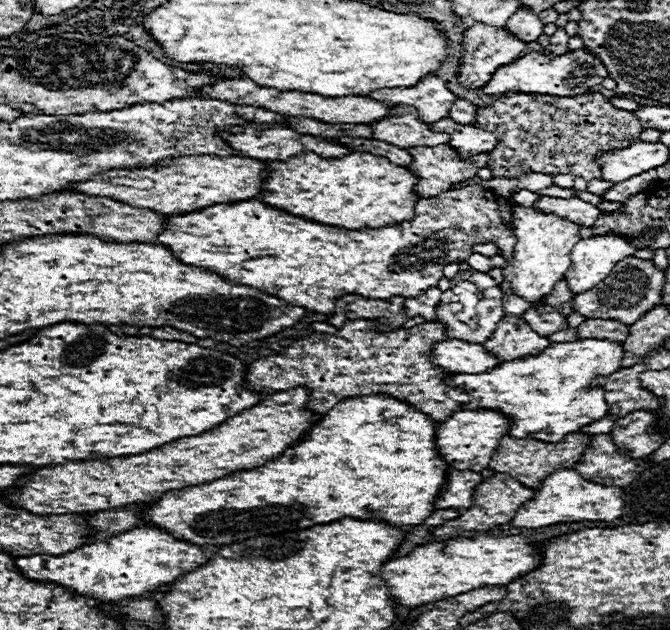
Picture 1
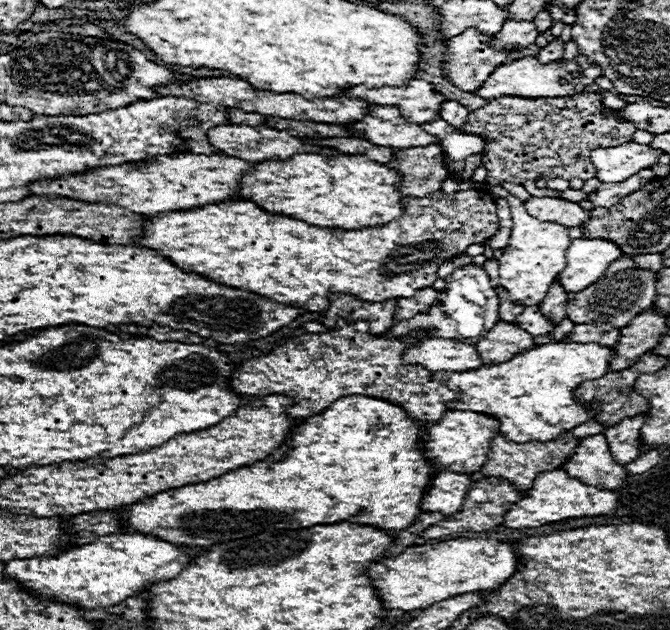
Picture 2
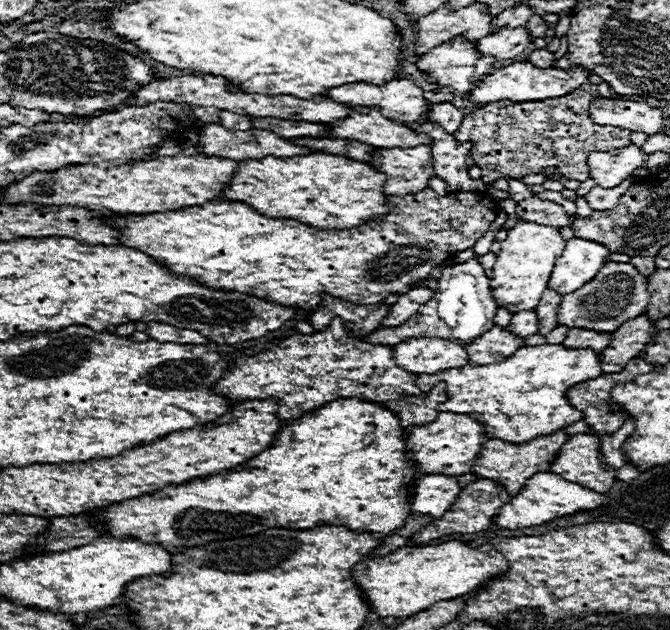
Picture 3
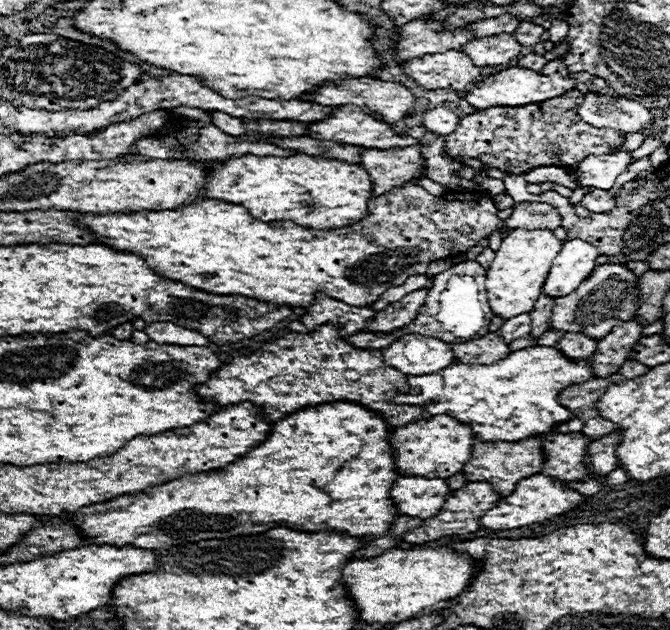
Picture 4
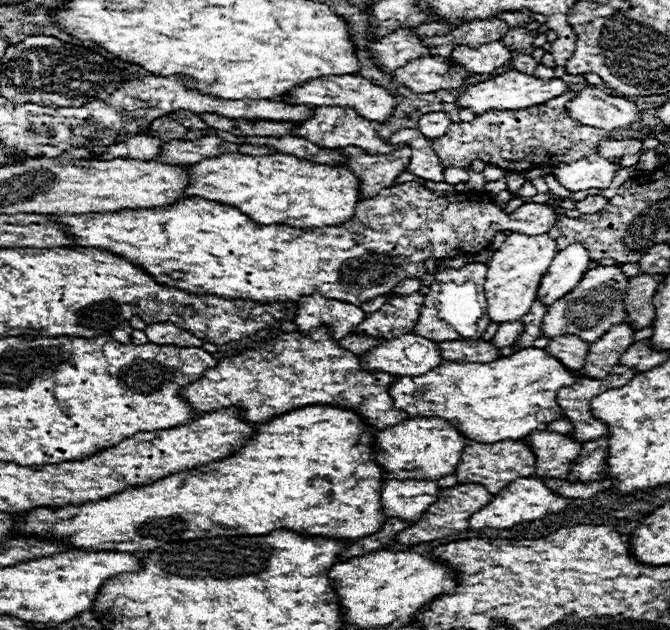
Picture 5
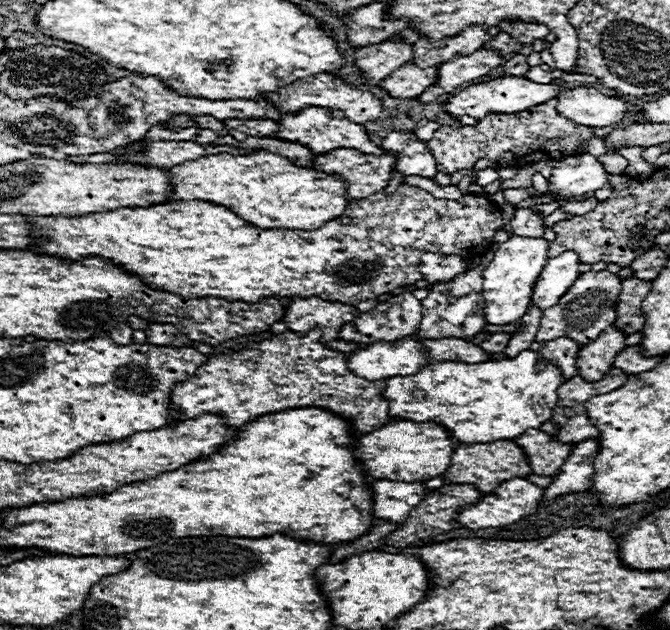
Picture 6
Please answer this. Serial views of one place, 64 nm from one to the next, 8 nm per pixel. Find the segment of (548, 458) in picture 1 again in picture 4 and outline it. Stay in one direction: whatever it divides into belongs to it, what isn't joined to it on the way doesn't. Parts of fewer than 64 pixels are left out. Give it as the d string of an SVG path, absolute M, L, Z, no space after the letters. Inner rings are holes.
M530 438L526 442L474 442L470 460L466 462L462 474L466 482L488 482L502 496L510 494L522 478L534 476L542 470L542 448L538 438Z

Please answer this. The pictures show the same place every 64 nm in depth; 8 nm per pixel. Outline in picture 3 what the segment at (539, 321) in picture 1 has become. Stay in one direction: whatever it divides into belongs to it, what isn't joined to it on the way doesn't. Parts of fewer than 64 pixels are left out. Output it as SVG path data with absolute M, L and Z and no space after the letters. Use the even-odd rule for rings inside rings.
M526 310L526 312L522 312L522 314L514 314L512 316L512 320L510 320L510 324L506 326L512 334L516 334L516 336L532 336L532 334L536 334L536 330L538 330L538 318L536 318L536 314L534 314L534 310Z

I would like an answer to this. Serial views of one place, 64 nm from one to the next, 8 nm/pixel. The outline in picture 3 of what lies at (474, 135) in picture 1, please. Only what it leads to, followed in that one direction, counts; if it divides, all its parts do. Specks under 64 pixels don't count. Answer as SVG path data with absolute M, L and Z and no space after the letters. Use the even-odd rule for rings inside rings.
M428 122L416 128L416 134L426 134L432 140L432 166L434 176L444 180L452 190L468 190L468 192L482 192L484 182L472 180L470 176L462 176L462 162L468 156L470 144L456 144L452 134L442 134L438 126L430 126Z

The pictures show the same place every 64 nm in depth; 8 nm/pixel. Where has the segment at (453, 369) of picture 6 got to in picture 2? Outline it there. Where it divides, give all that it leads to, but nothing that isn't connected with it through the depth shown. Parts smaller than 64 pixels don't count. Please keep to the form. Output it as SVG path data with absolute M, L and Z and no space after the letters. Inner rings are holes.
M552 342L524 350L502 364L486 364L466 372L432 374L432 378L444 382L460 396L458 400L448 402L450 410L470 410L494 416L500 422L500 436L518 444L532 440L548 442L558 434L588 422L588 416L594 416L594 412L586 412L584 406L574 402L572 390L584 380L592 380L592 374L604 374L610 358L612 348L602 348L598 344Z

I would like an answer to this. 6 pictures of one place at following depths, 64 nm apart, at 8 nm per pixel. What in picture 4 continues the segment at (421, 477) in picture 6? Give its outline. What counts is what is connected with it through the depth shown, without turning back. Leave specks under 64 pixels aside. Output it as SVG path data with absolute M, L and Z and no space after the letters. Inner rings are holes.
M432 416L426 420L410 422L408 426L394 428L386 438L394 448L394 464L402 476L422 476L422 478L450 478L462 472L468 462L474 434L468 426L460 424L450 416Z

